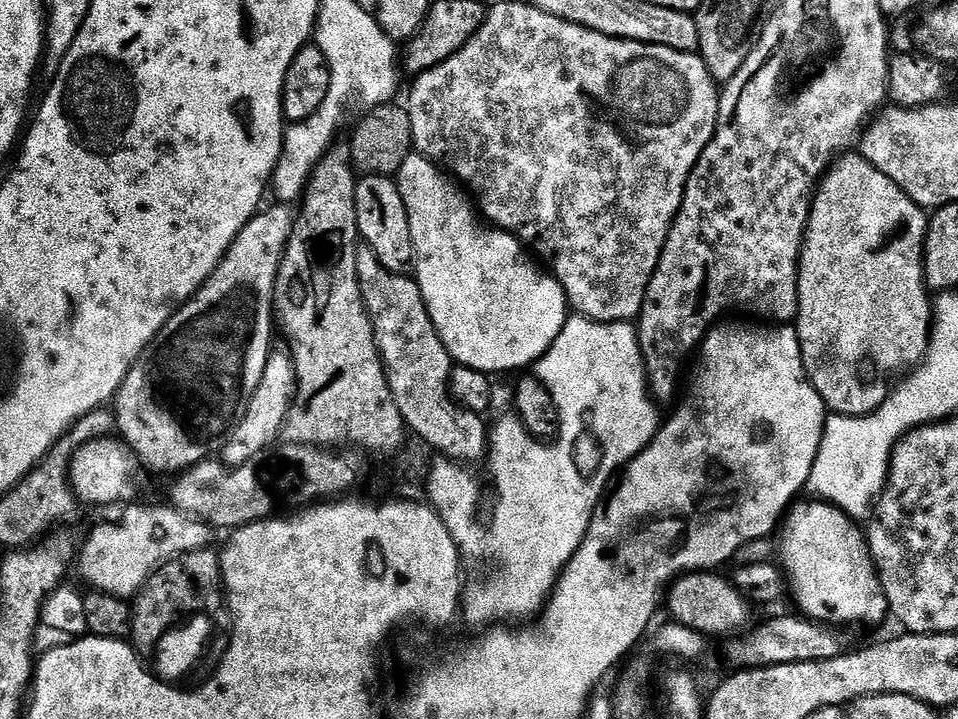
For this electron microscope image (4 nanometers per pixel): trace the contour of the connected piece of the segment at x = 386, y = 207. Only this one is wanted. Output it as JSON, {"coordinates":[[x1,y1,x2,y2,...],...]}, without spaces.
{"coordinates":[[361,175,356,181,356,227,377,256,379,267,387,272,404,274,413,267,414,253,410,238,410,222,406,214,399,183,391,176]]}

